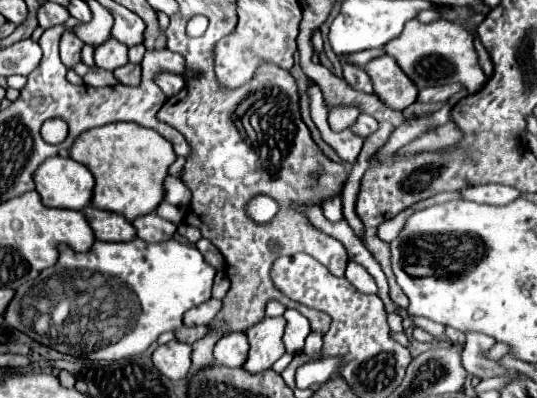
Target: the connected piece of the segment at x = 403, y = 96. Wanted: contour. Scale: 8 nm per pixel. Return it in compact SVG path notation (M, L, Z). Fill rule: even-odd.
M383 54L373 60L369 60L363 68L371 82L375 84L375 94L385 102L389 108L405 110L409 104L417 100L417 88L415 84L403 74L403 70L397 66L397 62Z

